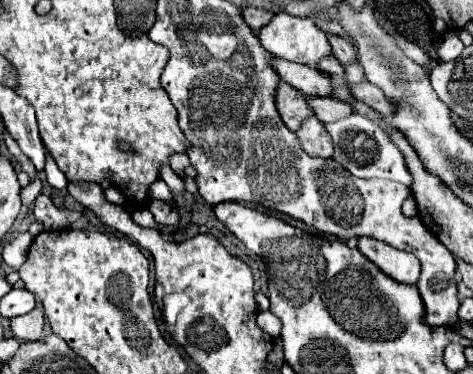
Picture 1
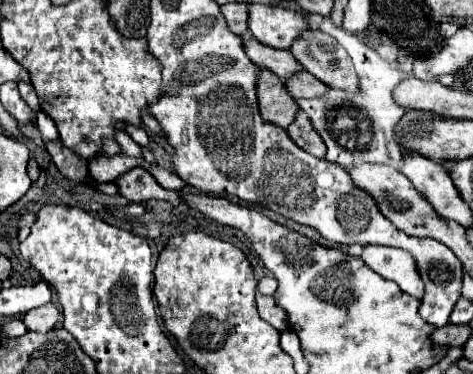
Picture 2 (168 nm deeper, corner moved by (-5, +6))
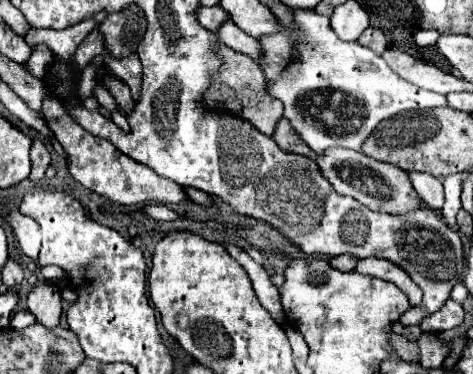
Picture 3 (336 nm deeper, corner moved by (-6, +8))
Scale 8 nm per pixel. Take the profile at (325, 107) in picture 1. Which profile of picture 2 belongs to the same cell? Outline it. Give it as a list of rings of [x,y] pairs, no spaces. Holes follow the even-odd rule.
[[[301,70],[301,72],[293,74],[283,84],[295,100],[299,100],[299,98],[317,98],[319,94],[327,92],[327,86],[307,70]]]

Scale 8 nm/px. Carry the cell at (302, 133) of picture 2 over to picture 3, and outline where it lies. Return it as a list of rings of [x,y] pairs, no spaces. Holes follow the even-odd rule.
[[[280,120],[278,126],[276,126],[276,132],[274,132],[274,140],[278,142],[278,146],[282,150],[288,150],[288,152],[296,152],[296,154],[302,154],[302,156],[308,156],[312,160],[318,158],[316,152],[312,152],[312,148],[308,148],[308,144],[304,144],[304,140],[300,140],[300,136],[296,136],[296,132],[292,132],[292,126],[288,124],[288,120]]]

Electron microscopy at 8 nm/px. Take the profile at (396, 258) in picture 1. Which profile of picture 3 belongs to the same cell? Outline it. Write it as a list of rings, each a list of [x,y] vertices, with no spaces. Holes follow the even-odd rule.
[[[362,258],[356,266],[358,272],[362,274],[368,274],[368,276],[376,276],[376,278],[382,278],[382,280],[390,280],[394,282],[410,300],[412,306],[418,306],[420,300],[422,300],[422,292],[420,292],[420,286],[412,282],[412,278],[408,278],[408,274],[392,264],[390,260],[384,260],[384,258]]]

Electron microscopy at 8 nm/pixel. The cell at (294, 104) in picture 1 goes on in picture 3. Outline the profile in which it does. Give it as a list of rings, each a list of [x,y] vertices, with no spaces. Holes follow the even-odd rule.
[[[226,46],[218,48],[218,52],[224,58],[224,68],[212,82],[214,88],[206,96],[206,98],[210,98],[208,104],[212,104],[212,106],[224,104],[224,108],[234,110],[238,116],[252,122],[260,132],[264,132],[266,136],[272,136],[278,120],[282,118],[284,104],[280,104],[280,100],[274,100],[272,96],[268,96],[268,80],[264,78],[264,72],[260,72],[260,64],[244,54],[238,54],[234,50],[226,48]]]

